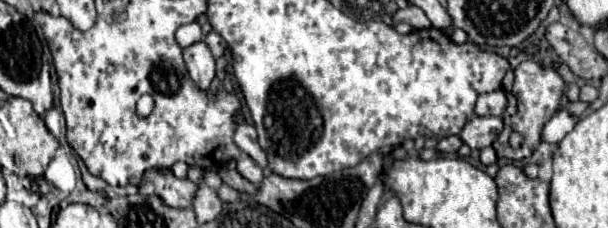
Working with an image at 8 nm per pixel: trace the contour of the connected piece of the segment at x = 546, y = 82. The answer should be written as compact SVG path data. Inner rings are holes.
M524 60L514 72L516 72L516 80L514 80L514 86L512 86L512 94L518 98L518 112L514 116L504 116L504 130L496 138L496 142L492 146L494 146L494 150L496 150L496 154L500 158L526 160L526 158L532 156L532 152L542 142L542 138L540 138L542 126L554 116L554 112L560 106L560 98L562 98L562 90L564 90L564 80L558 76L556 70L544 68L542 64L538 64L534 60ZM510 132L520 132L524 136L524 144L518 150L514 150L508 144Z

